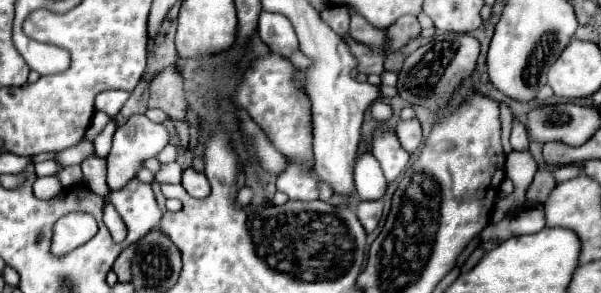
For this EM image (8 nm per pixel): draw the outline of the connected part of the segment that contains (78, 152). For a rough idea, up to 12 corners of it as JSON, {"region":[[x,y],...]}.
{"region":[[85,139],[77,149],[65,149],[55,161],[61,167],[79,165],[93,145]]}

